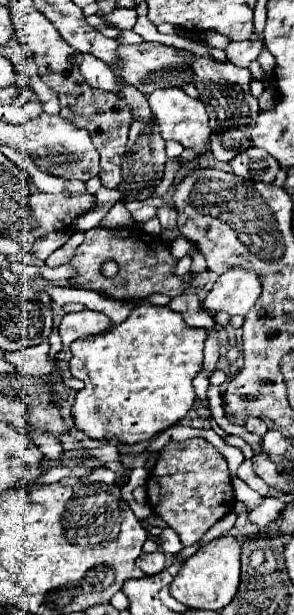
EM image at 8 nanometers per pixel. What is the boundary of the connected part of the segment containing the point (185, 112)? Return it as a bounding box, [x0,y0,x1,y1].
[149,89,211,155]

